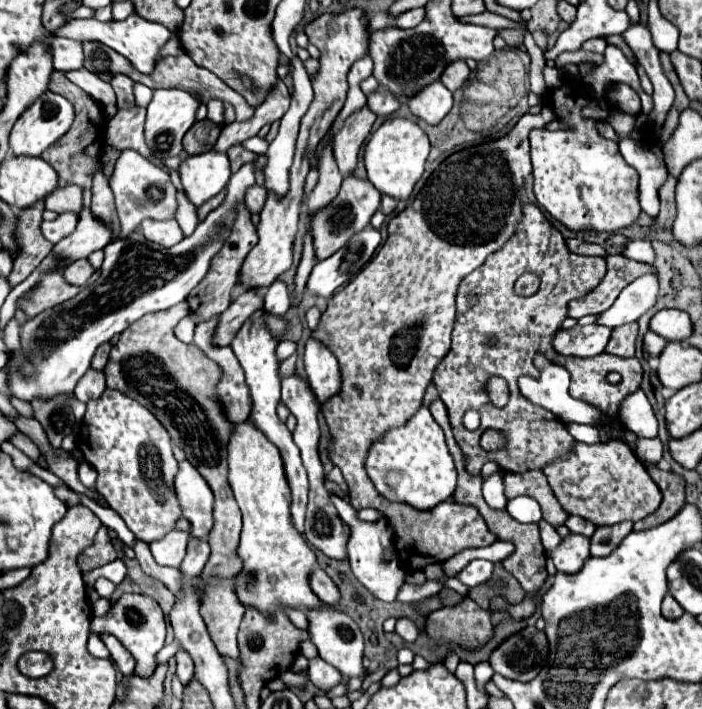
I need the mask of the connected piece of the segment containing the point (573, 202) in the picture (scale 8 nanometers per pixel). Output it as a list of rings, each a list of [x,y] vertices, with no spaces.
[[[567,88],[557,98],[563,100],[555,100],[551,104],[557,114],[557,120],[563,122],[567,128],[557,132],[535,128],[529,134],[537,204],[545,206],[545,210],[555,220],[575,232],[619,232],[621,228],[635,224],[641,216],[639,174],[623,160],[619,144],[599,134],[597,120],[585,118],[581,114],[583,106],[589,106],[593,100],[587,88],[585,98],[579,98],[577,92],[571,92]]]

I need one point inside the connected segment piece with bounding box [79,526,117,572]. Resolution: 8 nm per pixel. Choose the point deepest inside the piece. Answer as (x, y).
(102, 552)

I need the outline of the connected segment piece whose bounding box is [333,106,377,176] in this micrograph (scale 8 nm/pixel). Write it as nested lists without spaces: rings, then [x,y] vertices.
[[[365,106],[363,110],[355,112],[345,122],[341,132],[333,138],[333,156],[335,156],[335,162],[339,166],[341,176],[351,176],[353,170],[357,168],[359,150],[361,150],[365,138],[369,136],[375,118],[377,116]]]

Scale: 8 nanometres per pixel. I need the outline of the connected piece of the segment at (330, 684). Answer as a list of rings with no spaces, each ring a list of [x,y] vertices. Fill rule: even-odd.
[[[315,658],[315,660],[309,662],[307,676],[323,692],[329,692],[331,688],[335,688],[339,684],[339,680],[343,680],[343,676],[339,674],[339,670],[333,668],[331,664],[323,662],[321,658]]]

